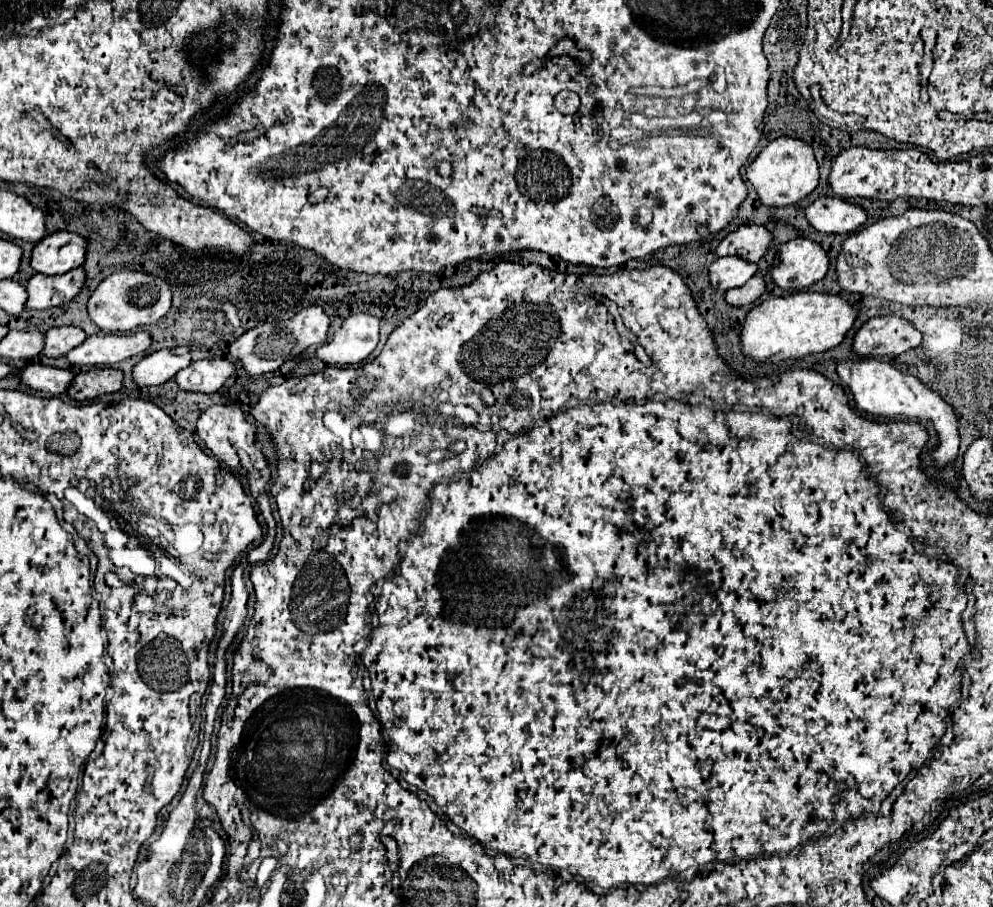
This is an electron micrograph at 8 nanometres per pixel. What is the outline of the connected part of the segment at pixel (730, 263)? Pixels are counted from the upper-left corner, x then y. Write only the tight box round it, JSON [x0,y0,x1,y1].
[710,256,758,292]

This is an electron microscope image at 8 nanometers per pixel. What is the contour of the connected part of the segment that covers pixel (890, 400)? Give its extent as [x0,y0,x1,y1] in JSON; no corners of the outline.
[836,358,960,466]

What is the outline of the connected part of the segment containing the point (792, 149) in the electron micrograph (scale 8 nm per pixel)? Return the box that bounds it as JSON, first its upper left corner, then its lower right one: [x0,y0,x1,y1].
[746,136,818,206]

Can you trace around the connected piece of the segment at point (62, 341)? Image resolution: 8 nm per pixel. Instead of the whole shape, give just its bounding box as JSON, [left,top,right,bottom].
[44,326,88,356]

